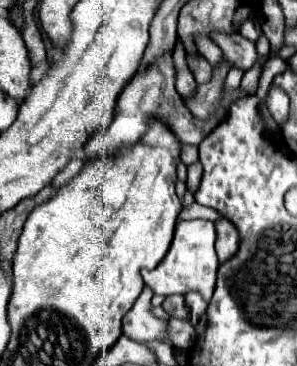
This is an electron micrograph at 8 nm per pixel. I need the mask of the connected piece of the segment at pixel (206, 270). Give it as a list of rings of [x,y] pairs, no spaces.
[[[181,220],[175,228],[175,236],[171,242],[169,252],[165,258],[157,264],[155,270],[143,270],[141,276],[145,284],[161,296],[169,294],[187,294],[187,292],[199,292],[205,302],[211,300],[211,294],[215,290],[215,276],[219,268],[219,260],[215,254],[215,240],[217,230],[215,224],[209,220]]]

